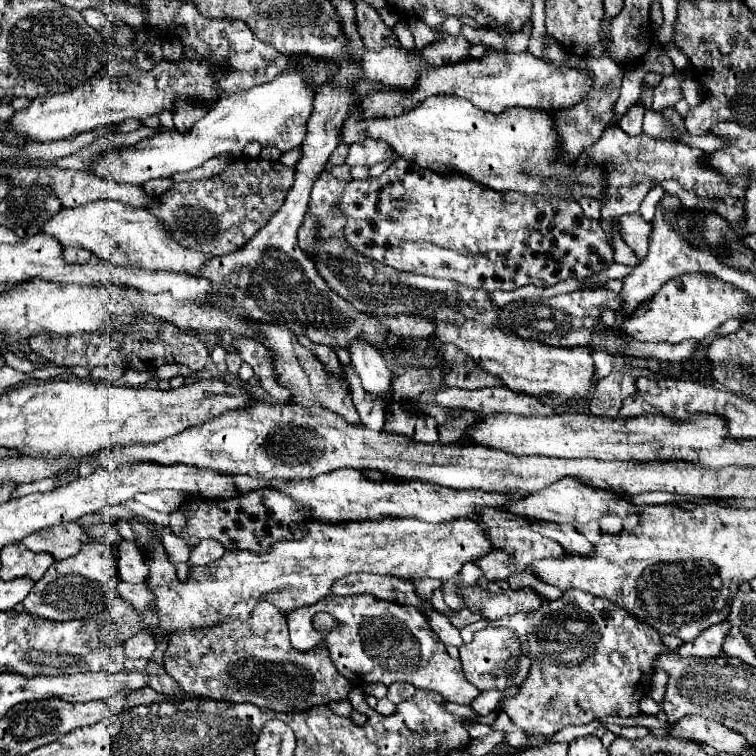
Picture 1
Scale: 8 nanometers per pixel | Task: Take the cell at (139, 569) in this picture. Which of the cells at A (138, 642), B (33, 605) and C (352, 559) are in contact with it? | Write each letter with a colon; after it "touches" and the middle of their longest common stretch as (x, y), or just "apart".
A: apart
B: touches (118, 568)
C: touches (148, 566)

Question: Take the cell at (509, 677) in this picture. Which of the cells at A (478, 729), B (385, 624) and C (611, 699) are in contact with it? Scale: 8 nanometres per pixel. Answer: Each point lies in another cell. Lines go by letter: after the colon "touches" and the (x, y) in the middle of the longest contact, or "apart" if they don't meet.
A: apart
B: touches (466, 678)
C: touches (520, 647)

